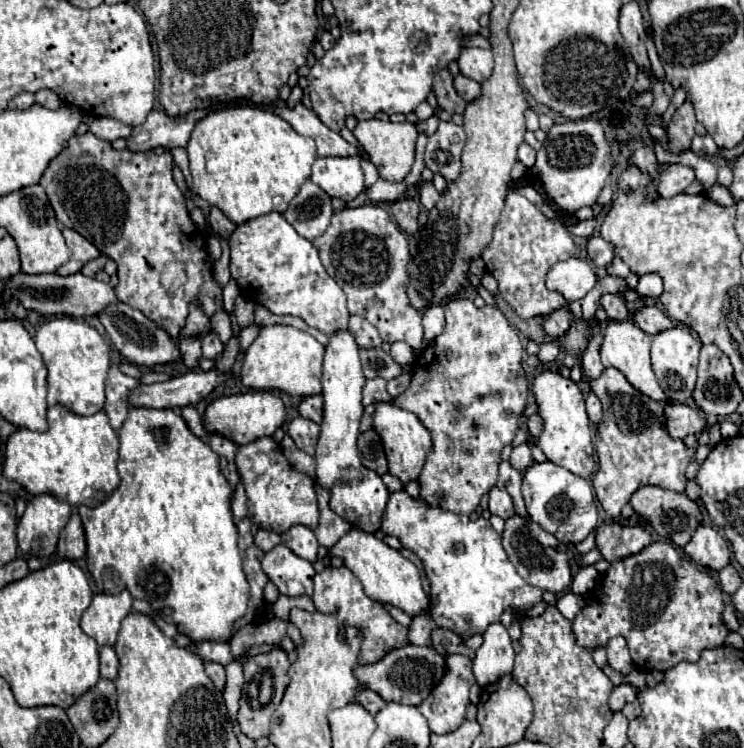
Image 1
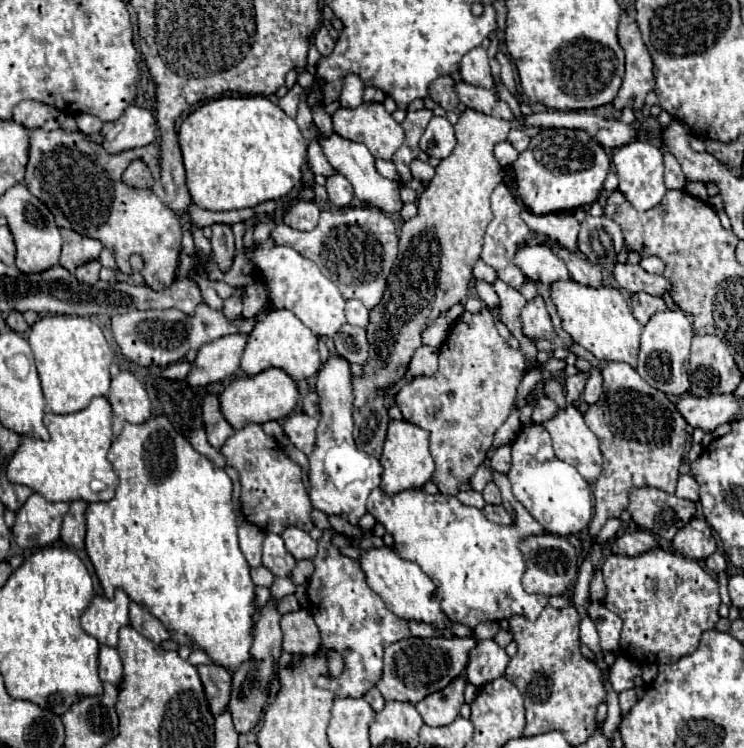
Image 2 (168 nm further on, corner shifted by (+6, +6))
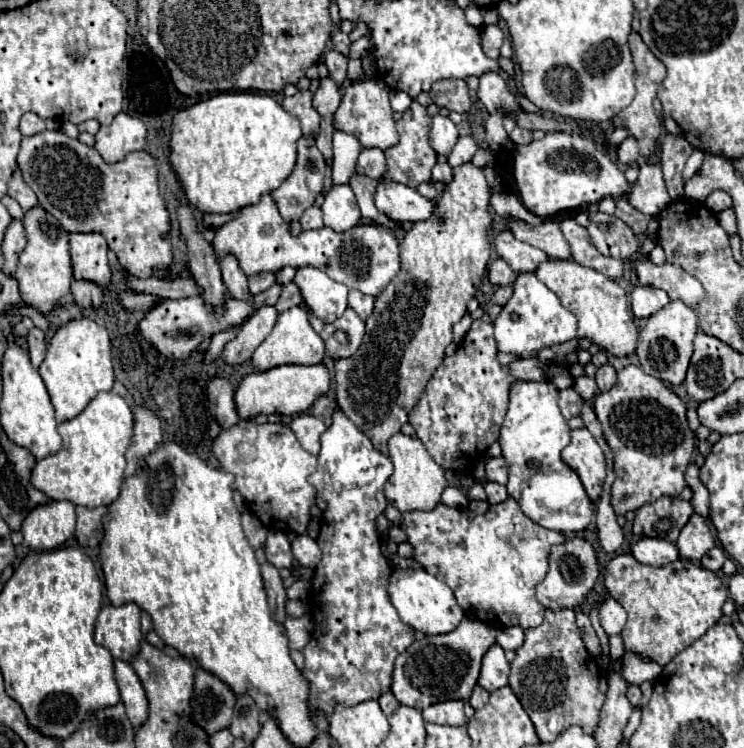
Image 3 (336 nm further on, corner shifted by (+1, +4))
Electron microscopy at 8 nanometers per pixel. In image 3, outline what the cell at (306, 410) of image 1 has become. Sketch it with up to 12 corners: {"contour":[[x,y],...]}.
{"contour":[[318,397],[312,415],[326,425],[332,423],[332,413],[338,409],[336,399]]}

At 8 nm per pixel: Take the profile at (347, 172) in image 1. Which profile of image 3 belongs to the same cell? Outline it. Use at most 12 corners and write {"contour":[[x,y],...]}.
{"contour":[[334,185],[322,203],[324,225],[342,233],[360,223],[350,185]]}

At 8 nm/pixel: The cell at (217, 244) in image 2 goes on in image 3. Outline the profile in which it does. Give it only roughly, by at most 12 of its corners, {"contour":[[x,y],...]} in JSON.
{"contour":[[236,257],[220,261],[224,285],[232,299],[250,303],[248,277]]}

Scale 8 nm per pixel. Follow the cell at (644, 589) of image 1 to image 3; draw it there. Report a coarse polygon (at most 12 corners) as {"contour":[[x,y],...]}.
{"contour":[[616,555],[626,651],[660,667],[718,623],[728,589],[684,559]]}

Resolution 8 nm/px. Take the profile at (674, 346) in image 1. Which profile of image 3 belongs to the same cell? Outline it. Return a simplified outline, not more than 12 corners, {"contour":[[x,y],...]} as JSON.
{"contour":[[682,301],[652,313],[638,335],[642,369],[682,385],[698,329]]}

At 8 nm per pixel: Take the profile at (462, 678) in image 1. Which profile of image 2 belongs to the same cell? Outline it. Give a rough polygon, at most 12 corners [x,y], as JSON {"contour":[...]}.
{"contour":[[453,685],[421,699],[415,707],[429,727],[459,717],[465,685]]}

